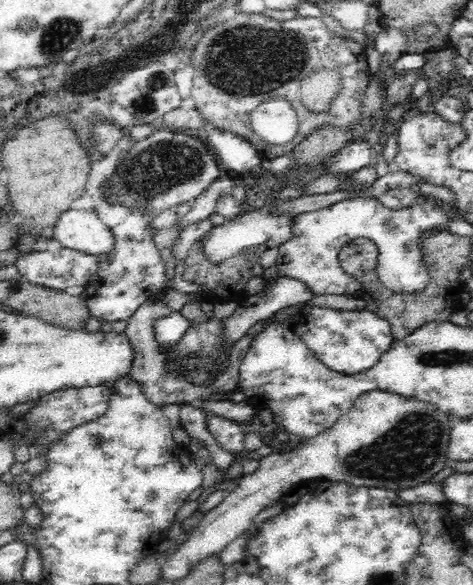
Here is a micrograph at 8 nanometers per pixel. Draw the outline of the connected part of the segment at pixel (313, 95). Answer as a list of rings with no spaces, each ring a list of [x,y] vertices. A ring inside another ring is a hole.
[[[330,69],[312,71],[299,81],[298,87],[298,97],[307,111],[327,111],[340,94],[342,74]]]

